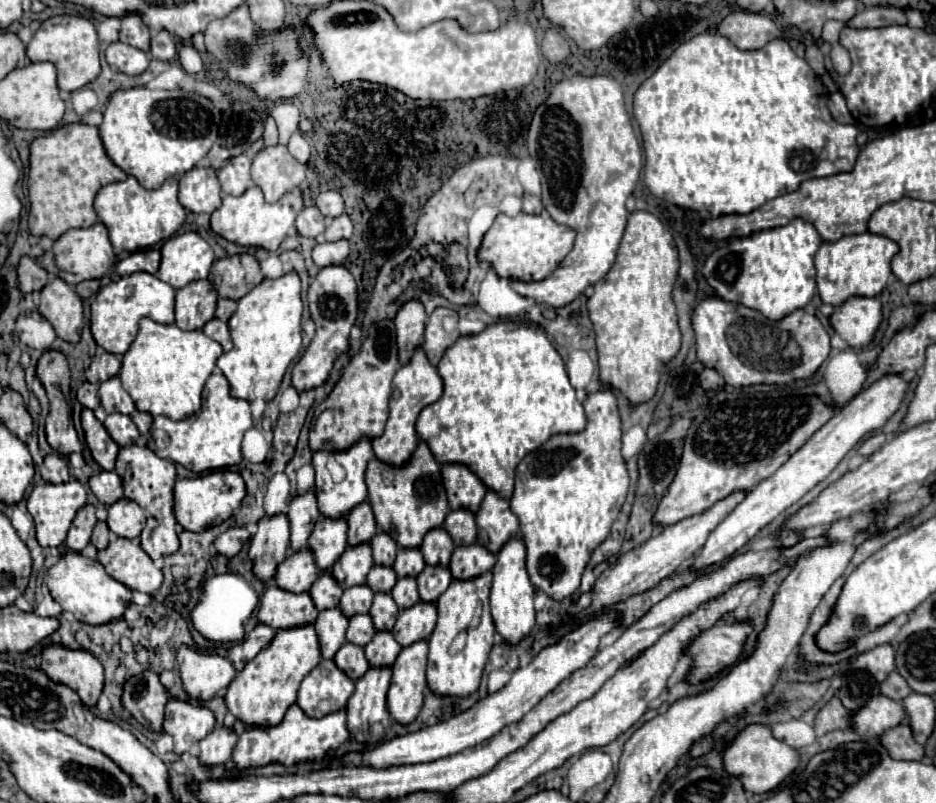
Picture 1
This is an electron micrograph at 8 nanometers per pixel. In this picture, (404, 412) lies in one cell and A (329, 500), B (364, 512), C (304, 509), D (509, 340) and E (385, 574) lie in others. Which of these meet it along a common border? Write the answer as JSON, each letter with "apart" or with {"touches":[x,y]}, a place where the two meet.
{"A":{"touches":[372,447]},"B":"apart","C":"apart","D":{"touches":[430,404]},"E":"apart"}

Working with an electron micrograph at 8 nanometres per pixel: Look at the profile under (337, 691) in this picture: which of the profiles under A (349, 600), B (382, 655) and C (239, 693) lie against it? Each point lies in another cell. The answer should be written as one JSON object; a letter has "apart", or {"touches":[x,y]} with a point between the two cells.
{"A":"apart","B":"apart","C":{"touches":[303,678]}}

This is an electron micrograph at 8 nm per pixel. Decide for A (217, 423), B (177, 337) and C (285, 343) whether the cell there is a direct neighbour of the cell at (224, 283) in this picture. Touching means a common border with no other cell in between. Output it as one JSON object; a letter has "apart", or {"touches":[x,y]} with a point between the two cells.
{"A":"apart","B":"apart","C":{"touches":[252,289]}}

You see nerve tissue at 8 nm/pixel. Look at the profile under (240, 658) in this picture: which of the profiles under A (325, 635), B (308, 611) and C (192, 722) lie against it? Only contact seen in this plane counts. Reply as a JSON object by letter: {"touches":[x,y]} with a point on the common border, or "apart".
{"A":"apart","B":{"touches":[267,624]},"C":"apart"}

